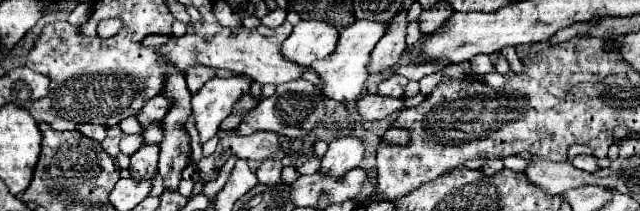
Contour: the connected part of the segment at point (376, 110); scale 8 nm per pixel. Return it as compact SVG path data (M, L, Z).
M364 95L358 101L358 113L366 121L376 121L384 119L390 113L402 111L404 109L404 97L382 97L382 95Z

